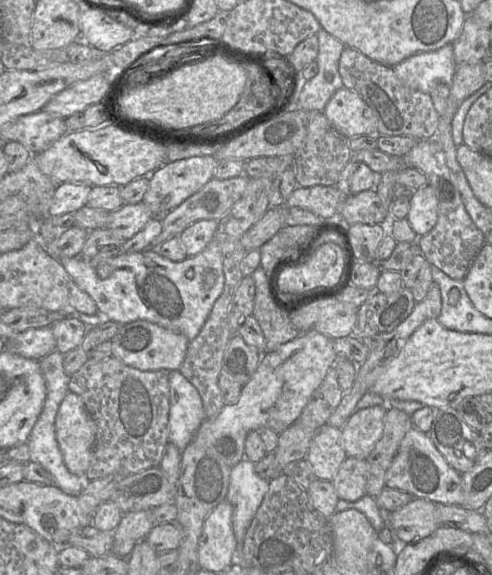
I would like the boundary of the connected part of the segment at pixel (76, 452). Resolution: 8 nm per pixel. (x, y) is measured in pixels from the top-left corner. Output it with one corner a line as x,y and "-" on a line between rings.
68,391
55,419
56,439
64,463
72,474
86,476
92,461
97,426
83,399

